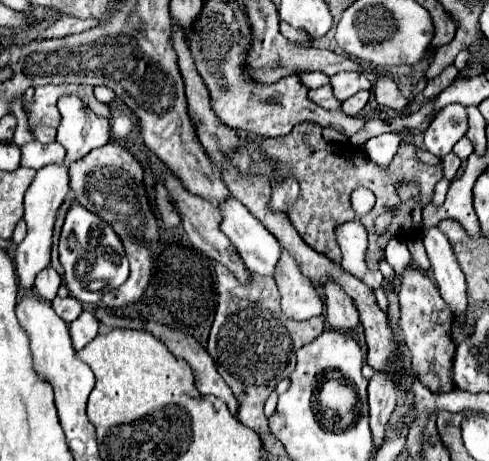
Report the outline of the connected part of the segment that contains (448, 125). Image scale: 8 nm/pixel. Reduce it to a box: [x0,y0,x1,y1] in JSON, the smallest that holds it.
[424,103,468,157]

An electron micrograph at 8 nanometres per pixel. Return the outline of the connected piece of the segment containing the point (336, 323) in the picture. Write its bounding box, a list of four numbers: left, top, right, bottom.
[324,283,360,331]

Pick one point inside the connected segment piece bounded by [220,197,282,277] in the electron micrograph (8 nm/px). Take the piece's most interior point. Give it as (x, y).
(260, 251)

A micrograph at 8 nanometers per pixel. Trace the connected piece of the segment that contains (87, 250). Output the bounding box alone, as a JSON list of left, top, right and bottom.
[58,203,130,303]

